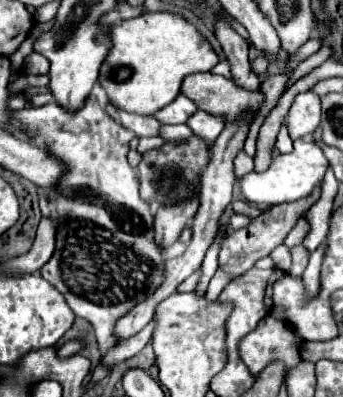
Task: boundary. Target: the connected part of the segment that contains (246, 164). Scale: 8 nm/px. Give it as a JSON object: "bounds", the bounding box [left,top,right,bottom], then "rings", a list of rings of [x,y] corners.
{"bounds":[235,150,253,176],"rings":[[[241,150],[239,156],[235,158],[235,174],[237,174],[237,176],[243,176],[243,174],[247,174],[247,172],[251,172],[251,170],[253,170],[253,158],[247,156],[245,150]]]}

